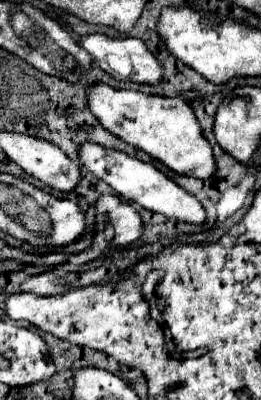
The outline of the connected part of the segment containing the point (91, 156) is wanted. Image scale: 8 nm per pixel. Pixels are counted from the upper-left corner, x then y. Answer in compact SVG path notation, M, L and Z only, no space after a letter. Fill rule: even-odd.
M84 141L80 145L78 159L80 159L82 167L86 167L98 179L106 181L126 201L138 203L140 207L144 207L148 211L162 213L168 219L180 219L184 223L204 223L204 219L206 219L206 213L204 213L204 207L200 205L200 201L194 199L184 189L180 189L168 175L164 175L150 163L144 163L136 157L128 157L122 151L108 149L108 147L90 143L90 141Z

